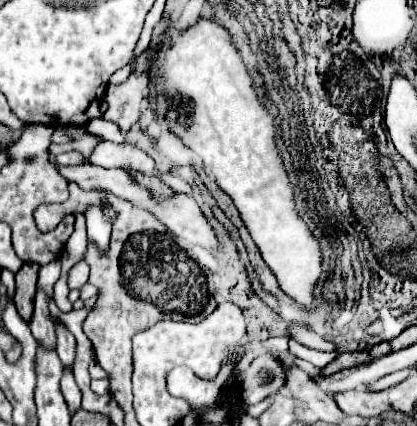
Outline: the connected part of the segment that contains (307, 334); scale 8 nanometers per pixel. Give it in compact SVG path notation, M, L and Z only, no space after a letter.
M295 324L289 329L289 332L292 339L308 348L325 352L332 352L337 348L333 342L324 339L313 329L304 325Z

